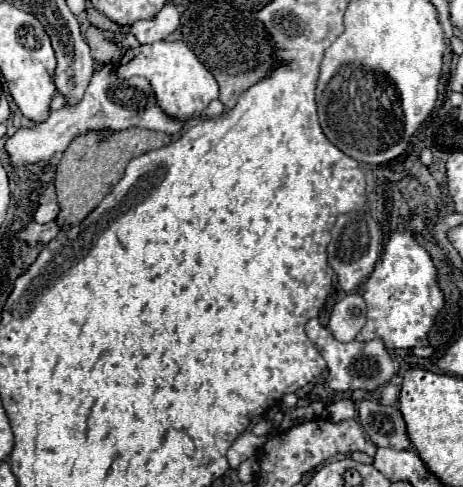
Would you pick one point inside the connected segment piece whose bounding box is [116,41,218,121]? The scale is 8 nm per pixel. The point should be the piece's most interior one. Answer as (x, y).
(183, 86)

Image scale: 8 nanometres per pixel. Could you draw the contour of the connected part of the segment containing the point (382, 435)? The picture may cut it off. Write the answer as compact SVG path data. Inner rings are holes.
M374 399L362 401L358 405L358 419L372 443L376 443L378 447L392 447L396 451L412 449L398 405L386 407Z

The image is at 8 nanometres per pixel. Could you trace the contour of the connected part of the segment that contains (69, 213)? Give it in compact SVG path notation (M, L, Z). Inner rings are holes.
M142 127L116 131L110 137L104 137L100 131L86 131L84 135L72 139L60 163L56 165L54 185L56 185L58 205L60 205L60 213L56 221L60 229L70 229L72 225L78 225L88 213L92 213L100 205L100 201L108 195L108 191L112 191L112 187L122 179L124 169L132 157L138 157L152 149L160 149L168 143L170 137L166 133L158 133Z

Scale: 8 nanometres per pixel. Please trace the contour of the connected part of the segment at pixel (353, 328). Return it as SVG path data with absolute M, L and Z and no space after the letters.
M346 295L342 301L336 303L332 317L330 317L330 331L332 335L342 341L354 341L356 333L364 327L366 323L366 305L360 295Z

